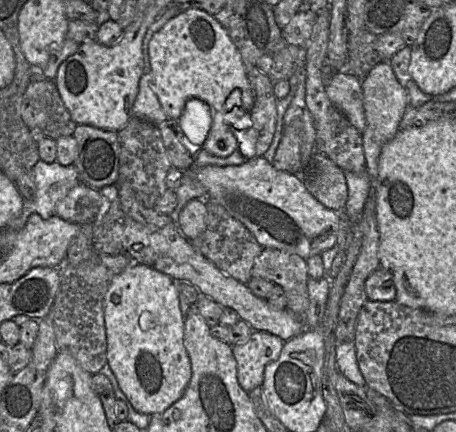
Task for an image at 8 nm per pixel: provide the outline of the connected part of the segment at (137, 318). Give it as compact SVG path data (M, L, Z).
M132 263L113 277L104 297L107 365L133 408L147 415L163 413L178 401L192 375L184 346L180 281L146 265Z

